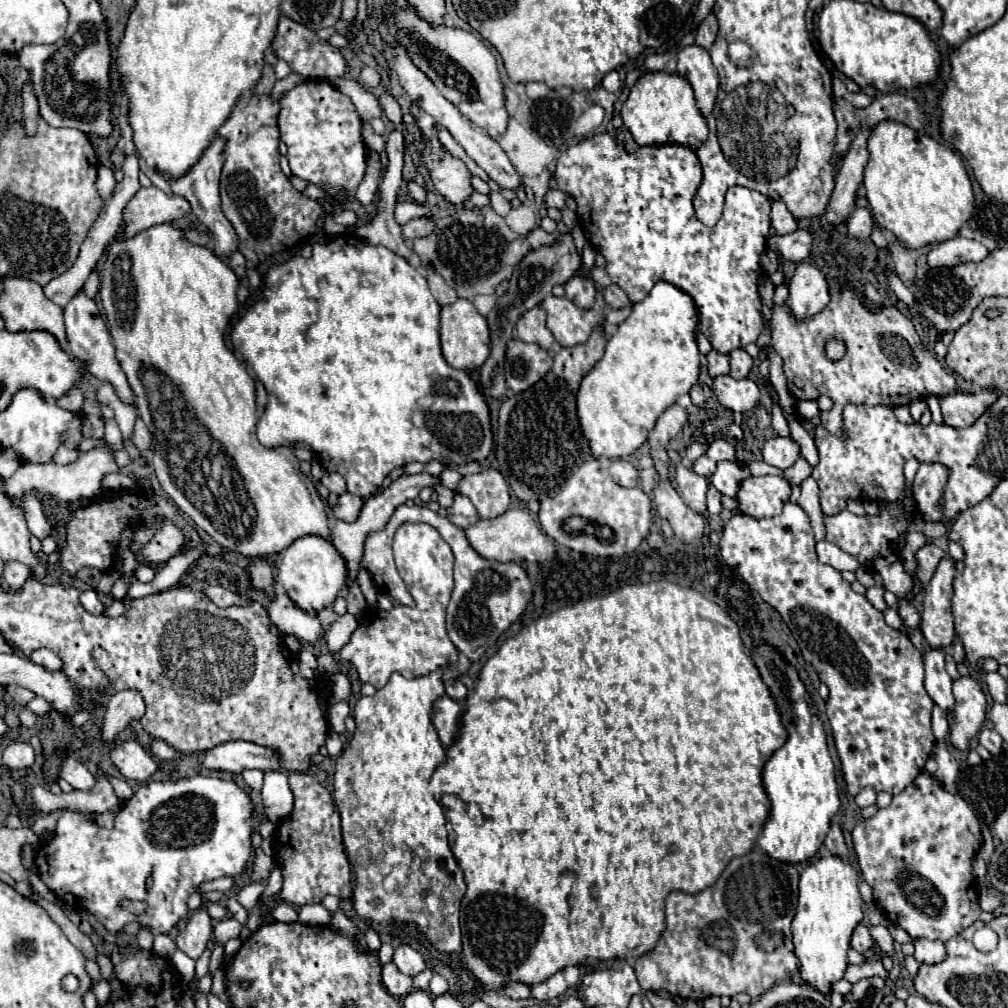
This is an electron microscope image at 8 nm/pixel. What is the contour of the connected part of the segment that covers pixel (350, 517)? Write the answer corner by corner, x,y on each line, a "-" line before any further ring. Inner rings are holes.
345,492
345,494
339,496
339,502
337,502
337,506
333,508
333,514
335,514
339,520
353,522
353,520
359,516
361,506
363,506
363,500
361,500
359,496
353,496
353,494

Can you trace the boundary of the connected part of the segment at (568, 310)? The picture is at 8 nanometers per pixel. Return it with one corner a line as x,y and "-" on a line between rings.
547,296
541,306
547,312
547,328
561,346
585,344
591,332
603,326
605,316
593,308
583,310
569,298

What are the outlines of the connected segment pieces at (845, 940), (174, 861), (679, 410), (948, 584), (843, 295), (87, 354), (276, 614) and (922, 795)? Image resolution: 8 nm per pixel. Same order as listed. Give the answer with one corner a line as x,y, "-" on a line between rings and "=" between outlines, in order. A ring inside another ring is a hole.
839,856
811,860
799,878
799,904
793,918
793,944
801,964
801,978
819,992
831,992
831,982
841,980
847,968
847,950
853,928
863,918
859,874
=
211,776
181,778
177,782
145,782
117,812
111,830
99,826
87,814
65,810
57,820
53,836
55,846
53,840
45,844
35,856
35,866
39,878
57,894
57,898
67,904
73,902
75,908
85,908
109,932
117,934
129,922
137,922
149,926
153,936
157,936
167,934
189,916
187,898
199,890
203,880
209,882
221,876
237,876
245,870
253,856
251,832
251,800
235,782
-
123,900
145,900
149,906
141,916
135,916
121,906
=
673,404
659,416
653,432
649,434
651,456
657,470
669,470
667,444
683,428
683,422
687,422
687,408
681,404
=
945,556
939,562
931,582
925,586
921,632
931,648
947,648
955,636
951,614
953,578
955,578
955,562
953,558
=
831,288
831,302
809,320
811,334
805,334
805,324
789,312
787,304
773,306
773,348
783,358
789,390
797,400
815,400
825,394
835,402
831,412
819,414
821,426
833,434
841,434
841,414
847,402
907,406
927,396
941,398
959,392
955,376
923,348
913,322
895,306
871,312
857,290
-
831,338
845,344
845,356
837,362
825,356
825,344
=
77,292
73,300
63,308
65,316
65,326
67,326
67,342
69,342
69,354
81,362
87,364
87,370
97,376
101,382
111,382
119,394
119,398
127,404
133,404
133,392
127,384
127,376
123,374
117,358
115,358
115,348
111,344
111,336
107,332
107,326
103,318
99,316
99,308
95,300
85,296
85,292
=
275,584
271,592
267,616
271,624
275,624
281,632
293,634
303,642
313,642
319,636
323,636
323,626
319,624
317,616
299,610
279,584
=
921,772
913,784
909,784
909,788
905,788
901,794
895,794
893,796
893,802
885,808
885,810
879,810
873,818
869,820
861,820
855,830
853,830
853,844
855,844
855,852
857,852
857,860
859,860
859,868
861,868
861,874
865,878
865,882
873,888
873,900
877,902
877,906
881,906
881,910
887,914
887,918
895,924
899,924
903,930
907,930
915,940
917,938
927,938
927,940
949,940
953,936
957,936
959,932
963,932
967,926
971,926
973,922
979,920
979,914
981,914
981,908
979,908
979,902
977,902
977,882
971,874
971,862
981,846
979,842
979,822
975,818
975,812
969,808
969,804
959,796
959,794
951,794
947,792
941,782
935,778
935,774
929,774
929,772

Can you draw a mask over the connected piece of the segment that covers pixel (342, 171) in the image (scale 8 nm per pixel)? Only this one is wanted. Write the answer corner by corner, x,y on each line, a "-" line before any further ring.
305,80
297,84
293,90
289,90
281,98
281,110
279,110
279,132
281,140
287,144
287,160
289,168
295,176
303,178
305,182
311,182
325,190
325,198
333,204
341,204
343,200
337,198
339,192
347,192
347,202
355,200
355,190
365,174
365,160
367,150
361,136
361,118
349,100
349,96
341,94
335,86
331,86
325,80

